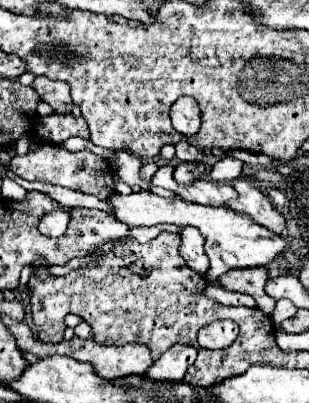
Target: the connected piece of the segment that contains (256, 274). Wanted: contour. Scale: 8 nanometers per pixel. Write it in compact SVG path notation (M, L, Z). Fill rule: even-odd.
M234 268L228 270L228 274L222 274L218 278L218 284L230 292L250 294L256 300L256 306L270 316L276 302L274 298L268 298L264 290L266 280L268 280L268 272L264 268Z

